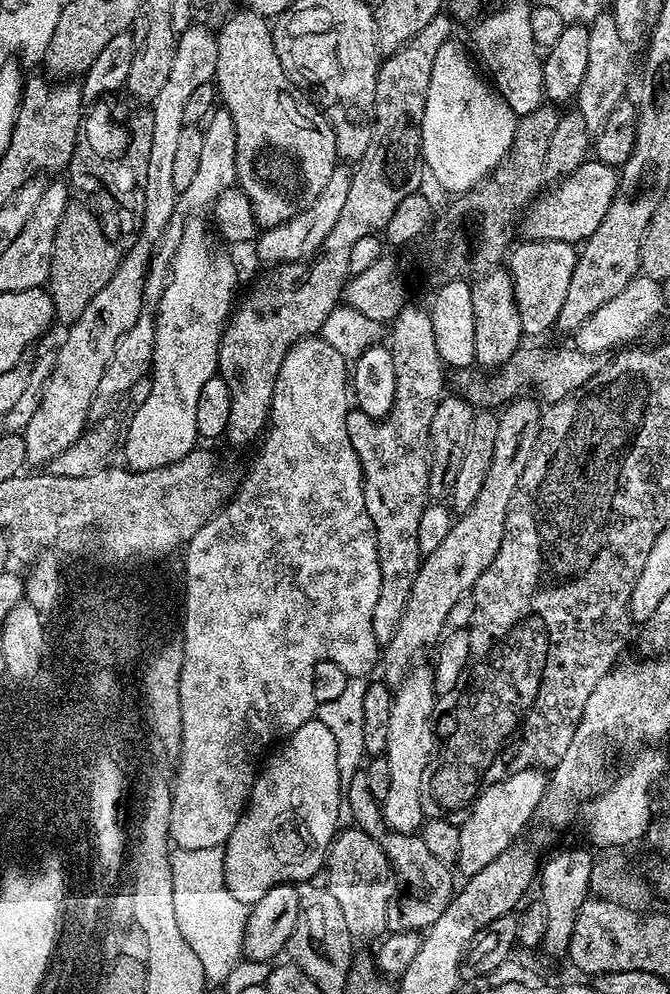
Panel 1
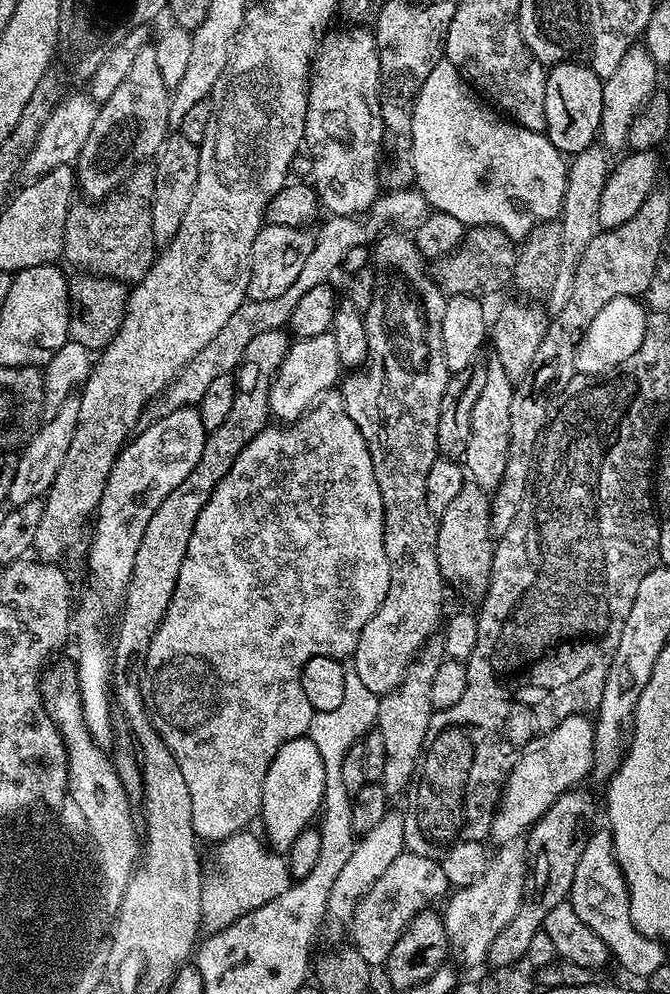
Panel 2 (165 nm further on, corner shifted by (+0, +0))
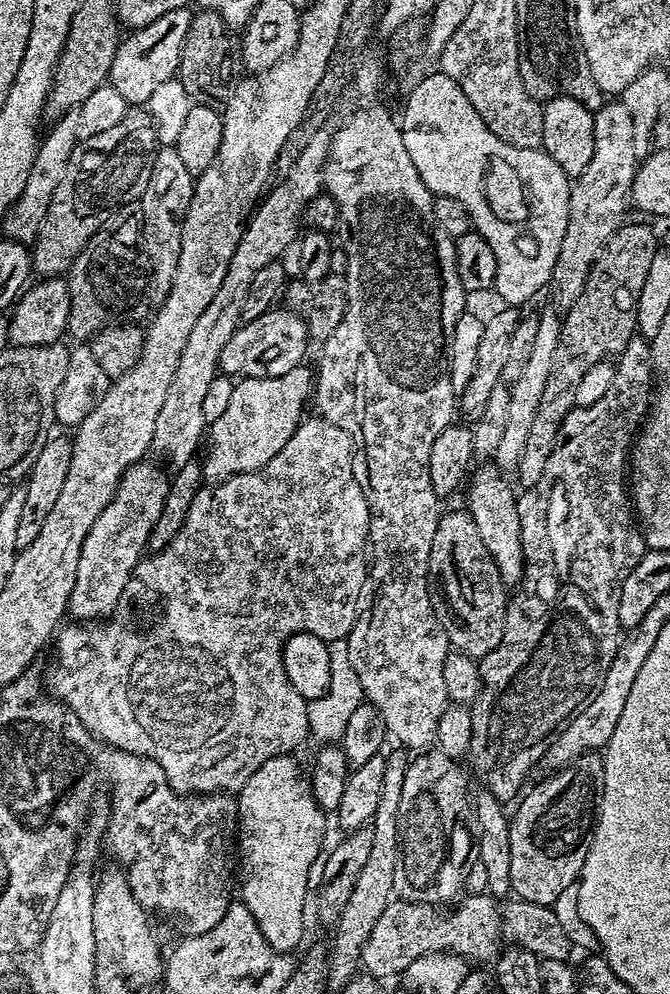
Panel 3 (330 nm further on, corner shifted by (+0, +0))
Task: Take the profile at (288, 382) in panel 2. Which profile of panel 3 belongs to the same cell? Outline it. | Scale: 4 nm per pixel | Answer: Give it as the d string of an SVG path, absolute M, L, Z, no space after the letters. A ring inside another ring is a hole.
M308 366L289 370L281 376L240 378L234 383L234 394L222 413L222 418L211 421L210 439L203 449L202 476L209 485L221 484L234 474L258 470L290 442L300 421L305 419L304 407L309 407L314 396L314 372Z

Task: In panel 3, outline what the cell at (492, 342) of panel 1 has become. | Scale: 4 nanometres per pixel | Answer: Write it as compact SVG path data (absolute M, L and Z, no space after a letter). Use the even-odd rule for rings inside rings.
M480 466L480 469L477 467L471 473L470 485L466 490L466 493L468 492L466 510L474 518L474 526L478 526L478 534L486 550L490 550L490 558L494 558L494 566L498 566L498 574L502 582L505 586L516 586L524 577L524 555L522 554L520 519L516 505L518 492L515 487L512 489L508 485L509 477L499 468L484 467L488 466Z

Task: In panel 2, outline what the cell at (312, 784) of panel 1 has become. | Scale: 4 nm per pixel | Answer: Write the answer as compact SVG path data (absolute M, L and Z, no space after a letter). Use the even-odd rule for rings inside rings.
M307 735L286 742L278 754L274 754L274 762L270 762L270 770L266 770L266 782L262 782L258 817L259 823L264 823L263 835L273 849L287 850L294 838L317 819L324 802L325 786L326 770L322 766L322 757L318 754L318 746L314 746Z

